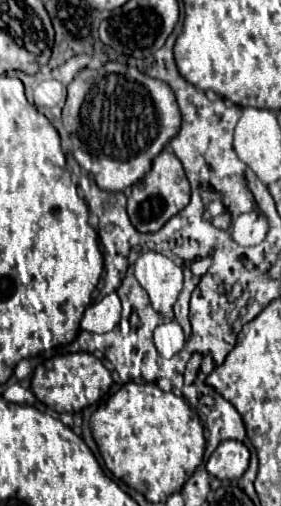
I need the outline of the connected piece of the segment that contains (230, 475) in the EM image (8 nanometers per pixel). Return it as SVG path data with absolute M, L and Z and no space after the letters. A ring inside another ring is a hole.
M224 441L218 445L218 449L210 455L206 463L206 471L212 477L218 477L222 481L234 481L244 475L248 469L248 449L240 441Z

